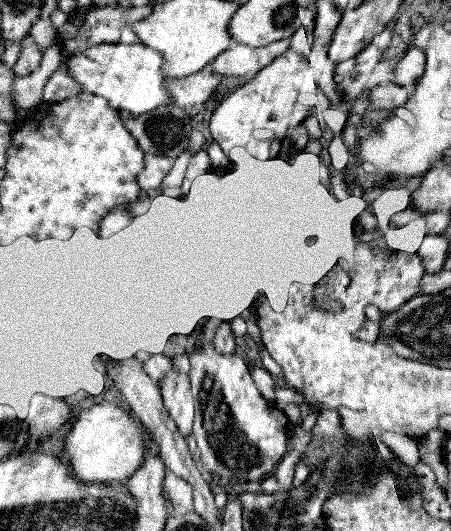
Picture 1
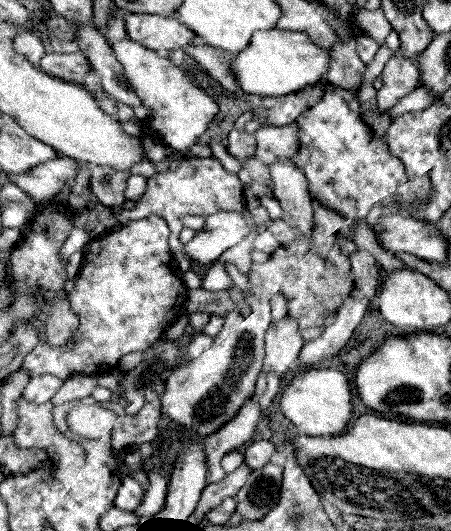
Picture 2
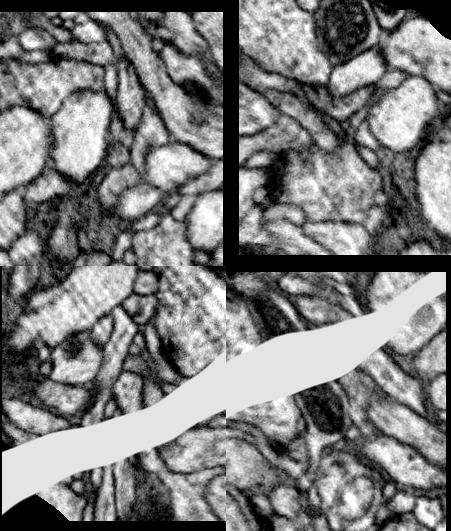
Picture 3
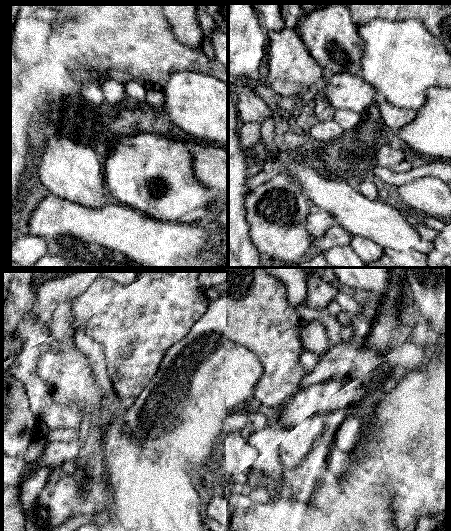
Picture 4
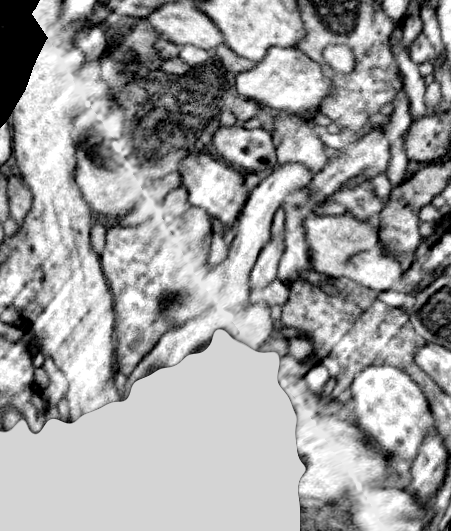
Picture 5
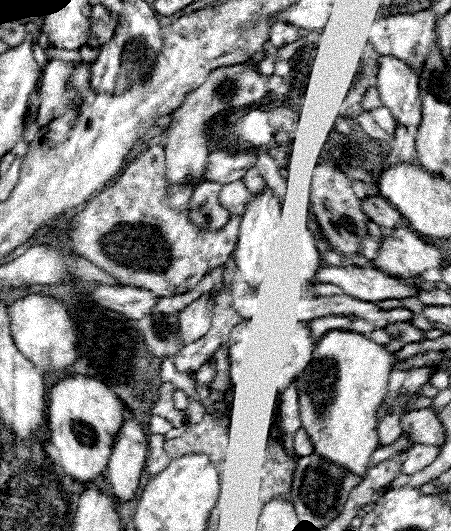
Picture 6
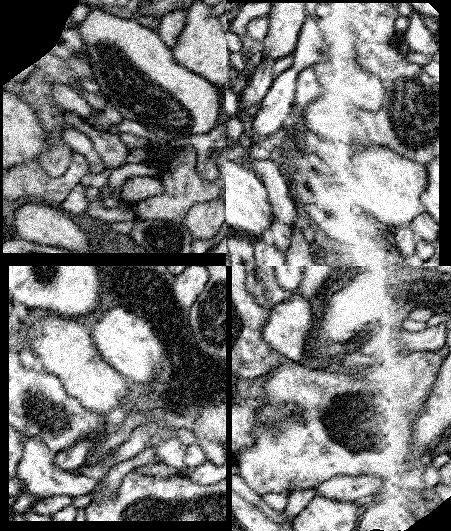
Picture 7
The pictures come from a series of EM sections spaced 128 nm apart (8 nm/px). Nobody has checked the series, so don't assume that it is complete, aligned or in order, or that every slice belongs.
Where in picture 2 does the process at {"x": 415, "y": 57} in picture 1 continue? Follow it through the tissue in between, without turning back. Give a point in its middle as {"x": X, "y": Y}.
{"x": 31, "y": 47}

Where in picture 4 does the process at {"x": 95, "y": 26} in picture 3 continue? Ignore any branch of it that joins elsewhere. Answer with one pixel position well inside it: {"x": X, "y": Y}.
{"x": 342, "y": 361}

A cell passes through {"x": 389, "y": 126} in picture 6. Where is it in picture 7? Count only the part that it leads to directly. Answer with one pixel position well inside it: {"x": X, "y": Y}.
{"x": 424, "y": 250}

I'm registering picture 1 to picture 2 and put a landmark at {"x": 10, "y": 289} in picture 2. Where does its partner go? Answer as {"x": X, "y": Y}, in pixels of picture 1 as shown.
{"x": 410, "y": 339}

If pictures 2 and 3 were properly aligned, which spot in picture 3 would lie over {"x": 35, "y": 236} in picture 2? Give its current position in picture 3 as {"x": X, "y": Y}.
{"x": 131, "y": 389}

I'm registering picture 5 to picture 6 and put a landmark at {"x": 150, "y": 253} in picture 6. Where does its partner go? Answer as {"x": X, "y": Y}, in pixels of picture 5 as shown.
{"x": 182, "y": 299}

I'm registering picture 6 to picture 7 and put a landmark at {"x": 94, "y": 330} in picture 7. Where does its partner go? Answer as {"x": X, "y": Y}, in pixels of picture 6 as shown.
{"x": 34, "y": 340}

